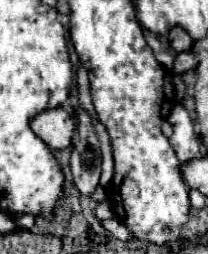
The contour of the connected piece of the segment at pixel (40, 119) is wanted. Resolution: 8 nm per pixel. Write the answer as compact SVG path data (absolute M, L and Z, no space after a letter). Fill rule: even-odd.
M64 107L48 109L32 119L32 131L50 147L50 149L66 149L72 145L74 121Z

